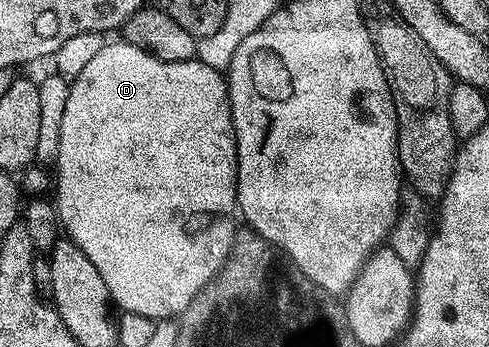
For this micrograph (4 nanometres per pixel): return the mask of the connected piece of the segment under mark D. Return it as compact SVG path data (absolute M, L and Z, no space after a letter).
M124 42L103 45L102 48L78 70L77 77L72 77L69 85L69 93L67 94L67 110L63 110L63 126L59 134L59 154L55 161L55 167L57 167L57 172L55 168L55 192L57 188L55 207L57 209L57 219L60 227L63 229L64 235L68 237L68 239L75 241L79 246L79 250L83 250L83 254L87 254L87 258L91 258L95 270L99 270L100 276L103 277L103 282L107 282L110 301L112 301L121 312L143 314L155 322L179 317L181 313L187 310L187 306L191 305L191 300L213 280L214 276L217 275L223 266L224 260L228 258L228 252L232 248L233 240L236 238L239 229L239 209L237 207L237 139L235 138L235 130L233 129L233 115L231 114L231 106L229 105L229 86L226 77L222 75L218 69L207 66L203 61L194 58L184 60L183 62L163 62L159 58L155 58L151 54L147 54L143 50L139 50L135 46Z

